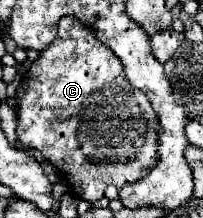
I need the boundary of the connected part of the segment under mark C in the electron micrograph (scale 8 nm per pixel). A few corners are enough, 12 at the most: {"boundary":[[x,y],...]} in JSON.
{"boundary":[[72,16],[32,62],[18,140],[96,202],[156,166],[160,124]]}

